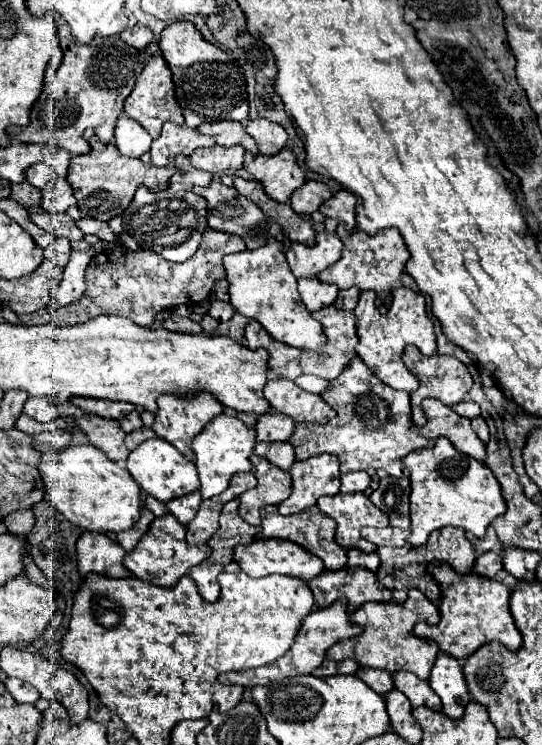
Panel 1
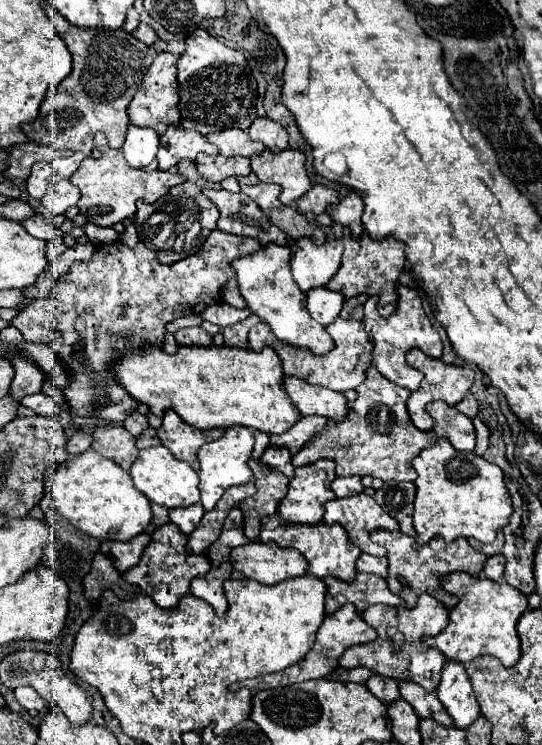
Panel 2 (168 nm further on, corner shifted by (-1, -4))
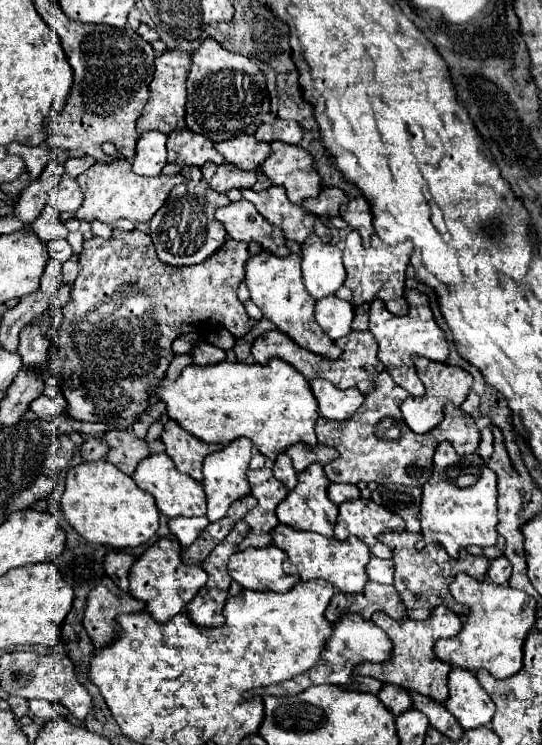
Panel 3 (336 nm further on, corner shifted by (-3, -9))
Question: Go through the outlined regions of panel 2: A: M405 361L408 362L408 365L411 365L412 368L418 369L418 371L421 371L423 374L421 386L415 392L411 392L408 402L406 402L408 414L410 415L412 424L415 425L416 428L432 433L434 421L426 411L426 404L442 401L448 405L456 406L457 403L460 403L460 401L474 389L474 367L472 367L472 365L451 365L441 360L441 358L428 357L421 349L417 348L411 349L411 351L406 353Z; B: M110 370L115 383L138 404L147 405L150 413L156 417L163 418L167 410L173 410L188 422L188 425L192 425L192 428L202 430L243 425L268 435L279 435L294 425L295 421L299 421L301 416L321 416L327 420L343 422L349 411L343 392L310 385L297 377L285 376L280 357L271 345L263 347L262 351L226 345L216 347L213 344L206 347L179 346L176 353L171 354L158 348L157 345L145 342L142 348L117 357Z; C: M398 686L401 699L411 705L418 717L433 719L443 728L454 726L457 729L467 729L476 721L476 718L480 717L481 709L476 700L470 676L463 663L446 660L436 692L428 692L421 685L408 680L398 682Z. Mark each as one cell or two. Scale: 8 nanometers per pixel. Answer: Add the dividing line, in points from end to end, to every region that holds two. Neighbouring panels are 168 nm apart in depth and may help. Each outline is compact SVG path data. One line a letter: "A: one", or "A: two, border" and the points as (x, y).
A: one
B: two, border (284, 375), (280, 380), (280, 388), (301, 415)
C: two, border (435, 692), (434, 694), (451, 718), (453, 725)

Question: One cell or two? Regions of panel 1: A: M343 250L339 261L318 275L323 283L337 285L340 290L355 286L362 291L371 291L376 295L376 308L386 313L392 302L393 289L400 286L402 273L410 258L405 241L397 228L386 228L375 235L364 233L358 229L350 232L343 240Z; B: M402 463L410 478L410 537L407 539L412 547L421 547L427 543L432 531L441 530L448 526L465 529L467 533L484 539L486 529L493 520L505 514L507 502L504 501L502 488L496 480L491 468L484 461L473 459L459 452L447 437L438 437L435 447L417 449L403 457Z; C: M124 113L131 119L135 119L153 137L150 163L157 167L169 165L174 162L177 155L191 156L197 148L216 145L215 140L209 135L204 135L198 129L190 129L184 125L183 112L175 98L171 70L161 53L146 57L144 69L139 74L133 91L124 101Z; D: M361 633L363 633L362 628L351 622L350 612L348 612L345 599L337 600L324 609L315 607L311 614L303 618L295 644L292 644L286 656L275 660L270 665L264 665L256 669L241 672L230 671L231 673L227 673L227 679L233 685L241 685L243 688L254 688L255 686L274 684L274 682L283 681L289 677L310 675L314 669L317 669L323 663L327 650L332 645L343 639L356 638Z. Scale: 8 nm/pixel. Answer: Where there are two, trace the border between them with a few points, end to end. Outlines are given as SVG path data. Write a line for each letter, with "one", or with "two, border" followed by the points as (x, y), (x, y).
A: one
B: one
C: two, border (183, 124), (167, 121), (154, 139)
D: one

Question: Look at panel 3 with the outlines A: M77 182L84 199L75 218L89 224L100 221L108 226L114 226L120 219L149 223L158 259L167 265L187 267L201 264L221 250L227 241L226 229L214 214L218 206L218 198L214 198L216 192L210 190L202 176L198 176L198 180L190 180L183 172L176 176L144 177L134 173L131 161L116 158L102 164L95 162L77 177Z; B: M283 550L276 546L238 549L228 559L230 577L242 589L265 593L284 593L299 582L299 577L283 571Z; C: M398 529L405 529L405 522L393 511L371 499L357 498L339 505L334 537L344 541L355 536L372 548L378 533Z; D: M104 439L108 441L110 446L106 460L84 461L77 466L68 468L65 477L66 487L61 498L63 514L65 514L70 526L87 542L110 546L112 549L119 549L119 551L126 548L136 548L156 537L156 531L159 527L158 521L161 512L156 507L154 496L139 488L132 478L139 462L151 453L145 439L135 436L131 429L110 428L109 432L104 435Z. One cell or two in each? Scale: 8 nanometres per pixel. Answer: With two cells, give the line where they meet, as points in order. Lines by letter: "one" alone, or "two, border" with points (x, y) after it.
A: two, border (186, 177), (168, 194), (164, 203), (152, 215), (149, 222)
B: one
C: one
D: two, border (106, 461), (110, 461), (121, 471), (131, 476)

